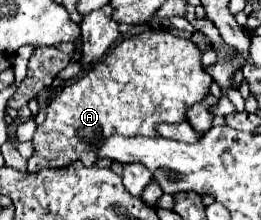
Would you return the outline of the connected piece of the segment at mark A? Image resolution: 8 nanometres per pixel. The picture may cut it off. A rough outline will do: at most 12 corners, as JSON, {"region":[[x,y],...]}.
{"region":[[124,39],[58,91],[28,171],[94,165],[208,95],[190,39]]}

